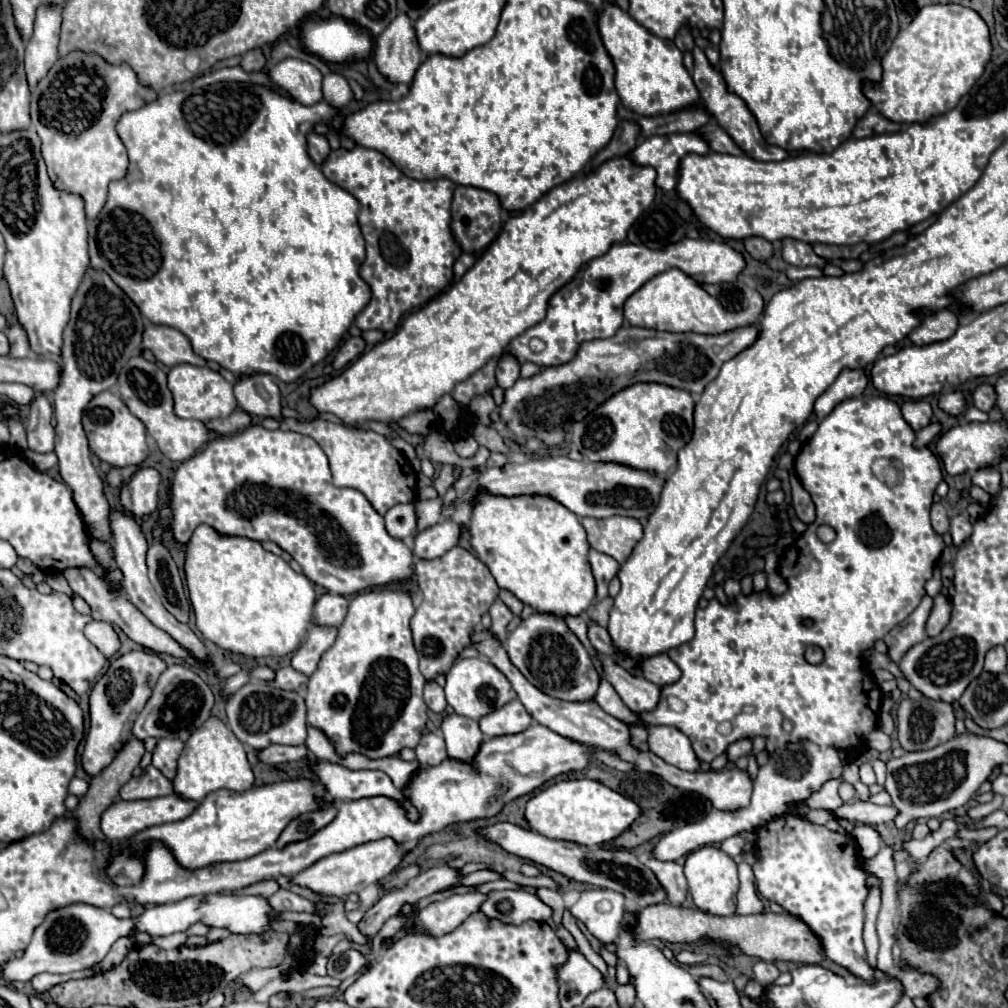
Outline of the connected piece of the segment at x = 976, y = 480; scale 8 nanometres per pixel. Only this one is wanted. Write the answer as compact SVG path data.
M982 468L982 470L974 472L972 484L980 486L984 492L988 492L994 498L1002 488L1000 486L1000 472L996 468Z

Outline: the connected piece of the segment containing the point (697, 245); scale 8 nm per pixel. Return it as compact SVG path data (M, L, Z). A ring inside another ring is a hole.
M684 240L678 244L668 244L664 250L650 250L636 244L614 244L604 256L590 260L566 286L562 286L548 304L548 314L542 322L528 328L524 334L516 336L504 354L512 354L520 364L534 362L540 368L560 366L570 362L580 342L596 338L612 338L624 322L622 306L630 294L634 294L642 284L652 276L680 268L700 284L718 284L718 282L736 282L740 272L746 268L744 256L728 246L726 242L714 240ZM540 338L546 348L542 352L530 350L530 340Z

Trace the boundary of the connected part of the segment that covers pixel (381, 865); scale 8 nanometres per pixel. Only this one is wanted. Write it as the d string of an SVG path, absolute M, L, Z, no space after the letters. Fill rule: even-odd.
M392 838L366 842L366 844L360 844L360 846L350 848L350 850L344 850L344 852L338 852L338 854L330 854L330 856L318 860L310 868L306 868L300 874L296 874L292 880L296 884L308 886L310 890L320 892L320 894L348 896L352 892L360 892L362 888L366 888L370 884L378 884L384 876L388 876L390 872L394 872L400 866L400 862L404 860L404 856L410 850L412 850L410 844L398 844Z

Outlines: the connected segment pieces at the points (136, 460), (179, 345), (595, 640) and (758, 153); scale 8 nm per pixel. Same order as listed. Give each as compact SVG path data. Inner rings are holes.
M100 392L98 396L94 396L90 400L90 404L84 410L82 416L82 424L90 442L90 450L104 462L112 464L112 466L140 466L150 450L148 450L148 442L146 442L146 426L144 422L140 422L140 418L136 418L128 406L124 406L124 402L120 400L120 396L112 394L112 392Z
M148 324L144 330L142 346L152 350L156 360L160 360L166 366L178 366L178 364L194 364L194 366L206 366L206 360L200 358L194 350L188 338L170 328L170 326L152 326Z
M588 622L588 638L592 642L592 646L602 652L602 654L612 654L614 656L614 648L612 648L612 642L610 642L610 636L606 632L606 628L594 624L594 622Z
M695 46L692 50L692 54L694 57L694 67L692 70L694 84L696 84L696 88L698 88L700 96L702 96L702 100L704 100L704 104L706 104L708 112L716 118L716 122L718 122L718 124L734 138L734 142L736 142L746 154L750 154L752 158L756 158L756 160L784 160L784 158L788 156L786 150L782 150L782 148L778 148L778 146L770 146L770 144L762 138L754 114L748 110L746 102L744 102L740 96L728 92L726 82L724 82L724 76L720 74L720 70L718 70L716 66L710 64L710 60L708 60L706 54L704 54L704 50Z

